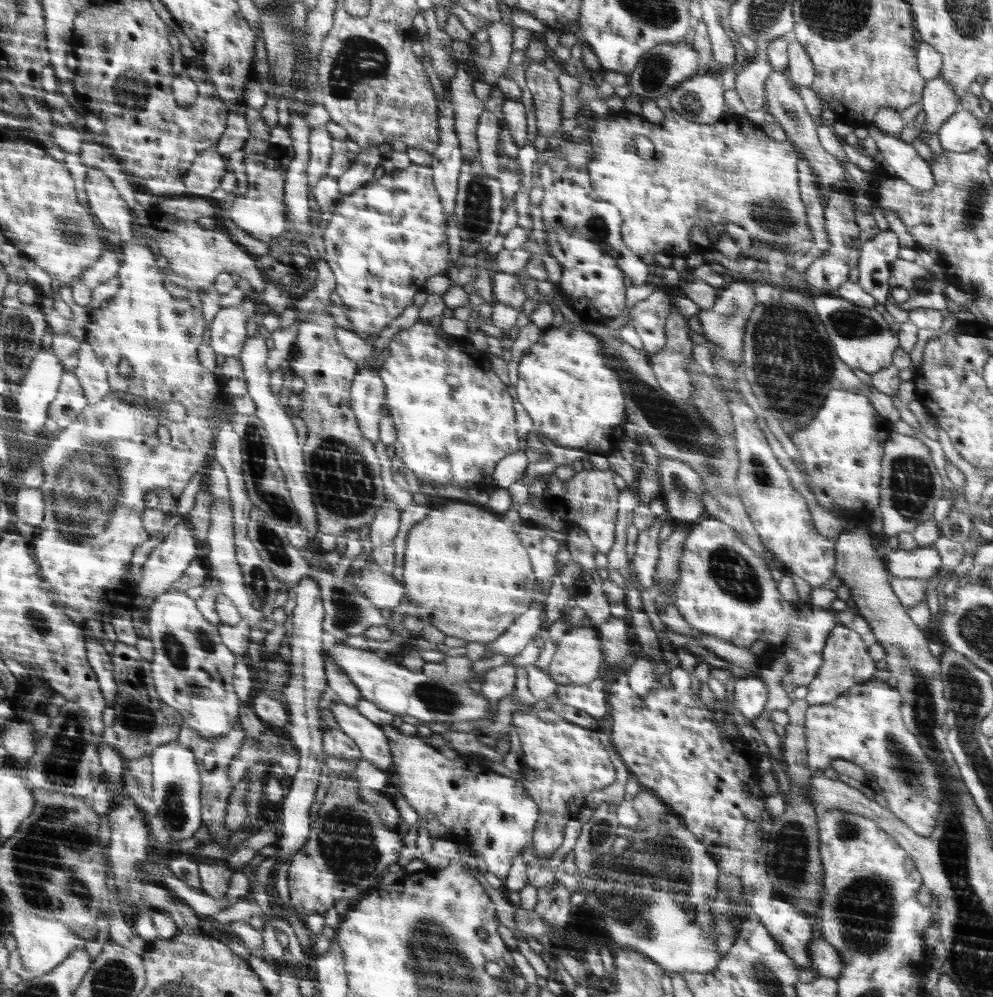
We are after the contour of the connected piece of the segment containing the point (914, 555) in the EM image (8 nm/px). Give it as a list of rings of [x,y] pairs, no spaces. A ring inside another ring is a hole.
[[[933,546],[918,547],[916,550],[893,548],[885,555],[890,572],[898,578],[928,579],[937,574],[942,566],[942,557]]]

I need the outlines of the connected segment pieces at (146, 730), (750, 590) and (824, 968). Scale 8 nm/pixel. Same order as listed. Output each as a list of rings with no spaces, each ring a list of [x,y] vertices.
[[[124,642],[116,644],[114,652],[114,664],[116,664],[116,680],[118,680],[118,694],[113,708],[116,710],[114,730],[117,733],[116,747],[125,756],[126,760],[136,760],[149,757],[157,747],[178,739],[185,720],[177,710],[166,706],[156,690],[154,682],[150,678],[150,662],[144,660],[134,646],[128,646]]]
[[[708,517],[694,524],[686,539],[680,562],[679,577],[673,591],[668,591],[667,594],[675,602],[684,620],[693,628],[742,648],[749,649],[762,638],[769,640],[774,657],[788,658],[788,673],[781,678],[781,687],[788,693],[796,690],[798,686],[808,686],[814,680],[824,662],[822,651],[827,638],[839,622],[860,635],[871,632],[868,623],[855,607],[838,612],[815,607],[809,600],[786,602],[778,592],[776,582],[770,578],[771,570],[766,568],[762,558],[741,539],[740,534],[732,526],[716,518]]]
[[[815,936],[808,943],[807,951],[811,962],[812,972],[820,976],[831,979],[838,978],[838,975],[844,968],[844,963],[836,949],[828,942],[825,942],[819,936]]]

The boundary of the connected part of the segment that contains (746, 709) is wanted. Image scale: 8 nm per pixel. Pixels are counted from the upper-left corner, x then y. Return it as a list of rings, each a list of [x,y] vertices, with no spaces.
[[[736,680],[732,706],[750,721],[756,720],[767,703],[767,685],[763,680]]]

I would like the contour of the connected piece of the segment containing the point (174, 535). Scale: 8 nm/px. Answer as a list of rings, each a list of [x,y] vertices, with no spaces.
[[[183,518],[148,555],[140,572],[140,596],[152,598],[164,594],[184,574],[190,563],[198,559],[196,539],[186,524],[186,518]]]

